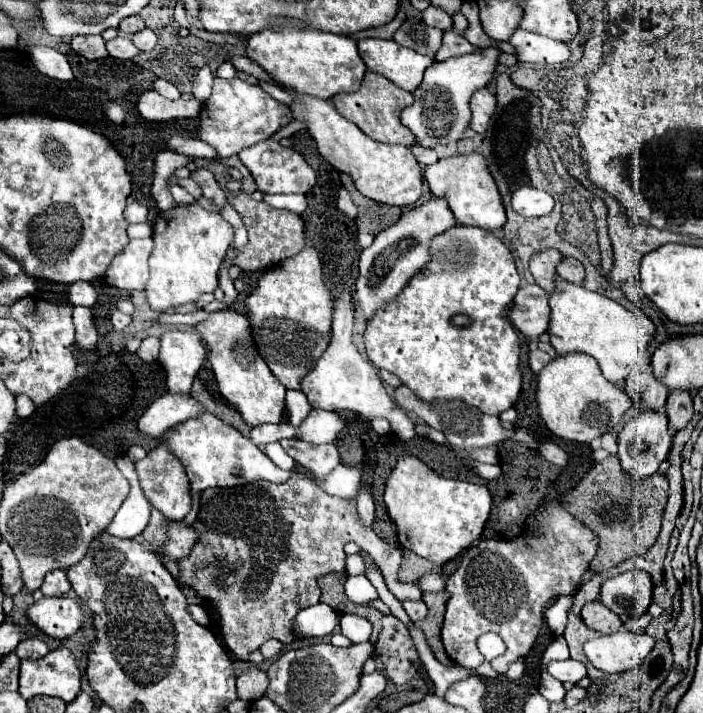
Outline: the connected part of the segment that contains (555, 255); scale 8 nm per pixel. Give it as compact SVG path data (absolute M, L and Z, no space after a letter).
M546 250L538 252L530 260L530 272L538 286L542 286L548 294L554 292L554 280L556 280L556 266L562 260L562 254L558 250Z

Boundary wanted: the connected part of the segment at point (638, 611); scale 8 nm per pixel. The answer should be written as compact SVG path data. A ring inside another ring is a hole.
M624 572L602 584L600 602L618 616L642 616L652 602L652 578L648 572Z

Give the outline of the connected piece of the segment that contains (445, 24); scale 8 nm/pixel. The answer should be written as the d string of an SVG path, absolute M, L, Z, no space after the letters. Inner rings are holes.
M430 6L422 12L422 22L426 22L428 26L434 26L434 28L440 28L440 30L452 28L452 18L444 10L434 8L434 6Z

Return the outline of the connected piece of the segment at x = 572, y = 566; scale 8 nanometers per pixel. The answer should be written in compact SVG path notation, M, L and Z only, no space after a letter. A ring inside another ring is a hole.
M556 500L544 502L538 510L534 510L530 514L530 518L534 520L534 534L516 536L512 540L480 540L480 542L476 542L474 546L470 546L464 552L458 570L446 582L446 590L450 592L450 600L446 604L442 642L444 642L448 656L464 668L476 670L482 662L486 662L486 658L480 654L480 650L476 646L476 640L486 632L496 632L506 644L506 652L502 656L490 660L490 666L498 674L504 674L512 662L516 662L518 658L524 658L532 650L532 646L542 630L544 608L548 606L548 602L554 596L574 594L580 580L582 580L582 574L588 570L592 558L596 556L598 538L594 536L594 532L588 526L584 526L580 520L570 516L570 512L566 512L560 506L560 502L556 502Z

